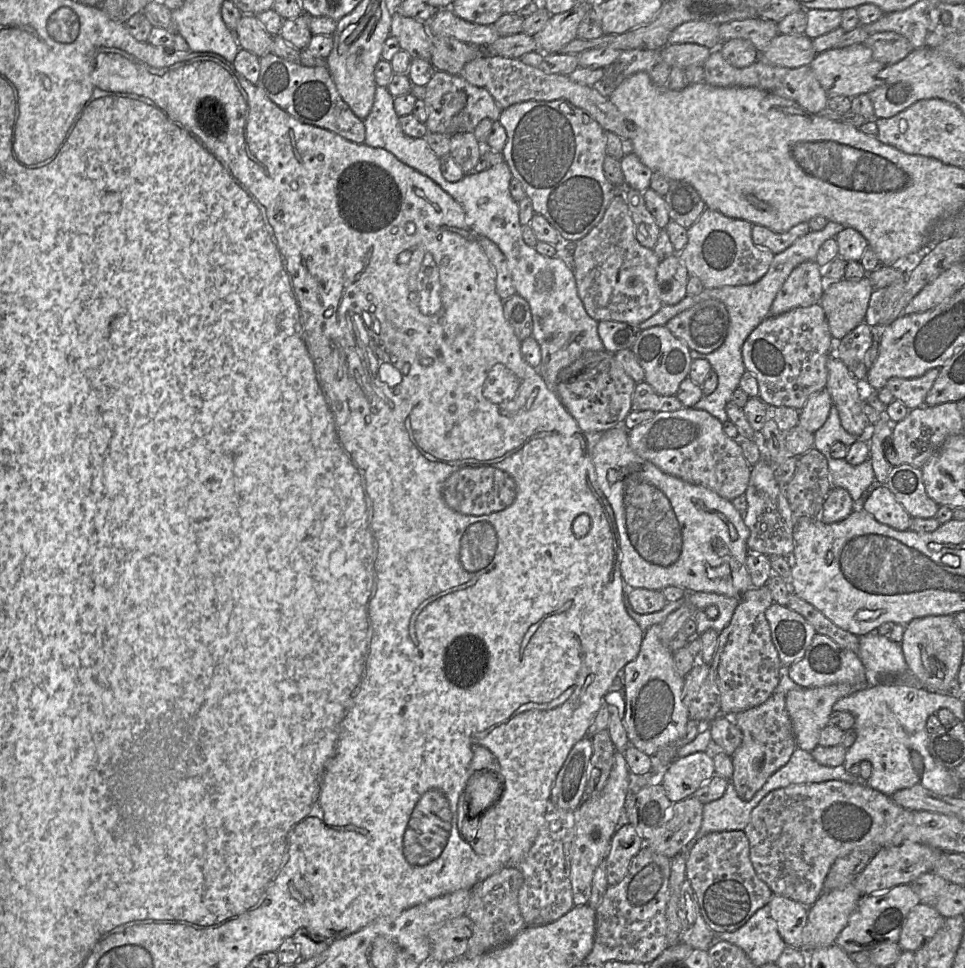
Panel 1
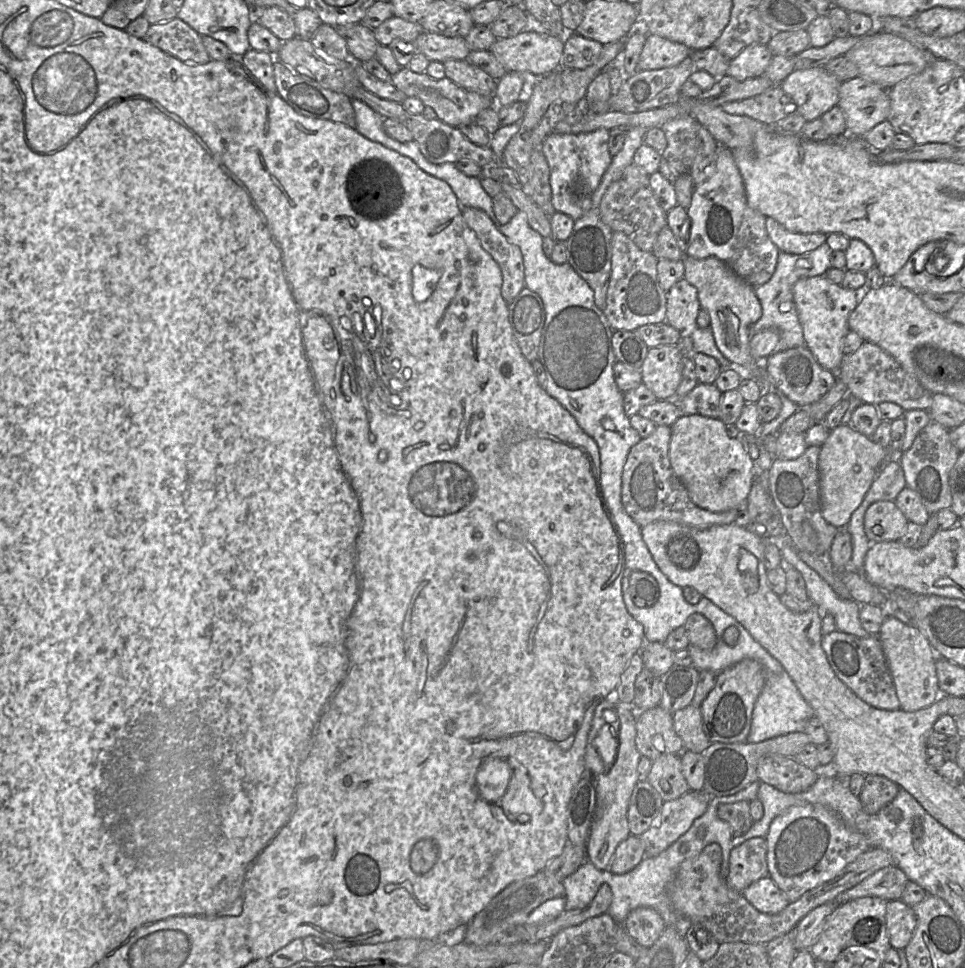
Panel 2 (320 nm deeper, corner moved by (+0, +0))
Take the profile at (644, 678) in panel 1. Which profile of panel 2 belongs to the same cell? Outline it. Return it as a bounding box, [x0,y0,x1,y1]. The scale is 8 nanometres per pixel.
[635,705,682,760]

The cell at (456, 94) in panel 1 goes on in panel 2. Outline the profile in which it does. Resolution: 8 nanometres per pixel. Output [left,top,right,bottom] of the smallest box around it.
[391,67,495,127]

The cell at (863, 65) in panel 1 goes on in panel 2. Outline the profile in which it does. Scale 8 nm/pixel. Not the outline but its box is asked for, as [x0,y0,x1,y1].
[779,67,840,122]

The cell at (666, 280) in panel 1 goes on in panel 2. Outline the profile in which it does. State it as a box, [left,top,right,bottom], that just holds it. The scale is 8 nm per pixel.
[665,278,700,336]

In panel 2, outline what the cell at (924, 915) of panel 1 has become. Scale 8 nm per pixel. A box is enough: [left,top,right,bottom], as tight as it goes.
[886,899,917,950]

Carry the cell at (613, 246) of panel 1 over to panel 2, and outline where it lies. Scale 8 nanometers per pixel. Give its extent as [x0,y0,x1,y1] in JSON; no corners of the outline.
[603,232,666,331]

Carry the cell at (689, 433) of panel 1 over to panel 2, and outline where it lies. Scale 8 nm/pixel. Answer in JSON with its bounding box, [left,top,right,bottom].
[622,425,738,529]

